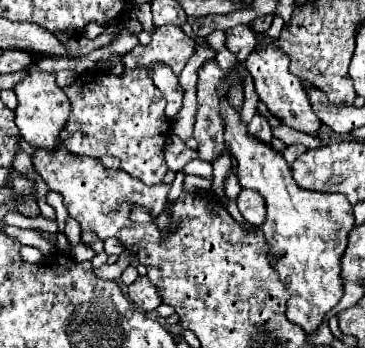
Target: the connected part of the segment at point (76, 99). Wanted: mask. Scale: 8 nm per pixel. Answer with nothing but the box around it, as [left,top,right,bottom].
[61,46,171,184]

